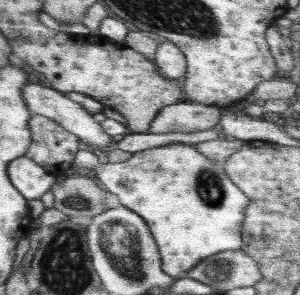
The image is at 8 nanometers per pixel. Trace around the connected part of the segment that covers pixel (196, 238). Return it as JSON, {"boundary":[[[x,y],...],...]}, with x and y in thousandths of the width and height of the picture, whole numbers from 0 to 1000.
{"boundary":[[[567,485],[563,492],[507,498],[483,512],[443,519],[437,536],[417,549],[327,556],[317,563],[313,576],[323,586],[323,617],[333,620],[343,637],[363,647],[363,654],[387,661],[410,698],[427,702],[490,753],[540,878],[540,915],[557,932],[590,946],[590,939],[620,932],[640,905],[650,905],[650,898],[683,871],[730,858],[733,851],[807,844],[807,756],[817,742],[813,708],[827,698],[833,675],[770,614],[770,607],[763,607],[763,600],[757,600],[743,549],[723,553],[720,546],[683,532],[683,525],[670,525],[670,515],[657,512],[643,492],[623,485]]]}

